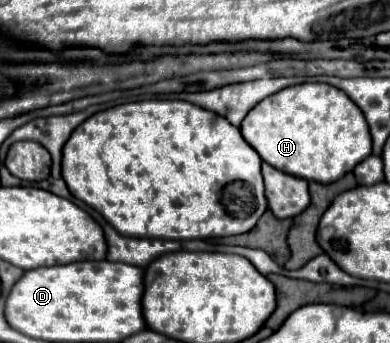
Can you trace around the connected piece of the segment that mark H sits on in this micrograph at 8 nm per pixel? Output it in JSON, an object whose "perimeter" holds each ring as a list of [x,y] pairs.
{"perimeter":[[[326,83],[292,85],[260,101],[246,115],[240,131],[262,161],[288,175],[318,183],[338,181],[372,151],[372,139],[362,111],[344,91]]]}

